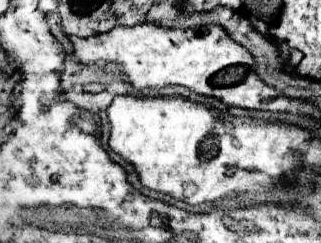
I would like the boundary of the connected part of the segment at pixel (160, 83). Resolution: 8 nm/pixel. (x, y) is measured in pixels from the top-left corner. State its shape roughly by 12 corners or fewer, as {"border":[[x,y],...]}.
{"border":[[144,22],[68,36],[74,58],[108,62],[136,94],[184,86],[260,110],[260,78],[218,84],[252,62],[220,26],[168,30]]}

